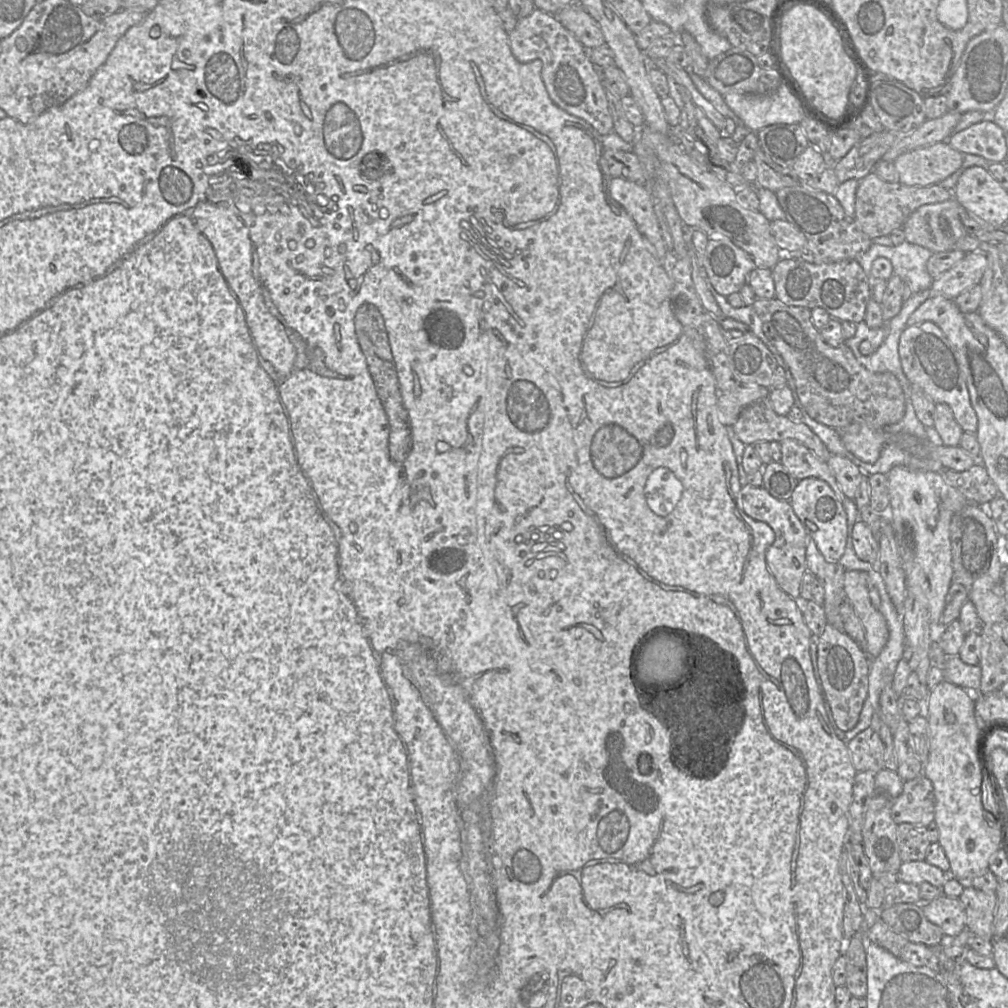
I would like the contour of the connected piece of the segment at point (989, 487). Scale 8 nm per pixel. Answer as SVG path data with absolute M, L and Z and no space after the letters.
M980 461L968 470L957 472L944 468L941 474L949 485L972 503L987 505L998 495L996 485Z

